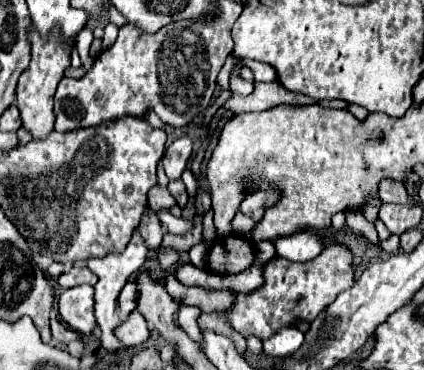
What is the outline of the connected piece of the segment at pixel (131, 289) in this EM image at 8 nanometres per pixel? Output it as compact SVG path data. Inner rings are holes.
M128 280L128 284L120 292L120 318L126 320L132 310L136 310L136 300L138 300L138 288L134 280Z

